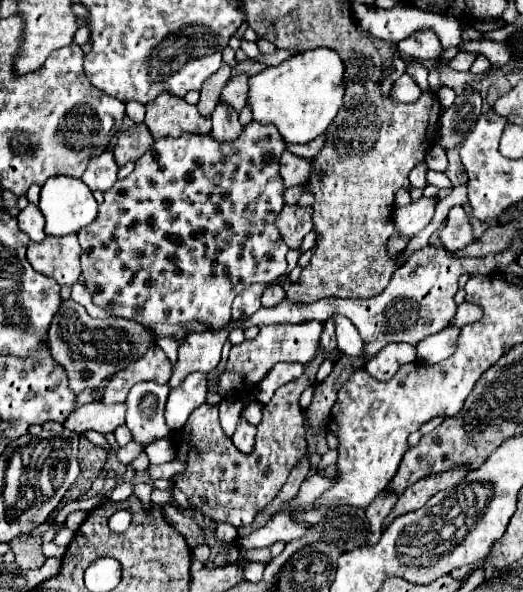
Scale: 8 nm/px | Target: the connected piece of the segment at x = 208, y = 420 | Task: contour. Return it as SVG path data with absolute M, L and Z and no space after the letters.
M307 364L305 374L299 380L289 382L275 392L273 400L263 408L263 420L257 426L255 450L249 456L243 456L243 452L239 452L223 434L215 406L203 404L189 416L189 422L185 426L191 430L187 472L183 476L177 476L175 482L187 494L187 498L197 500L199 512L203 516L209 516L215 522L229 522L237 528L249 526L255 516L279 494L281 486L287 482L289 472L307 454L299 396L313 382L315 380L309 380Z

